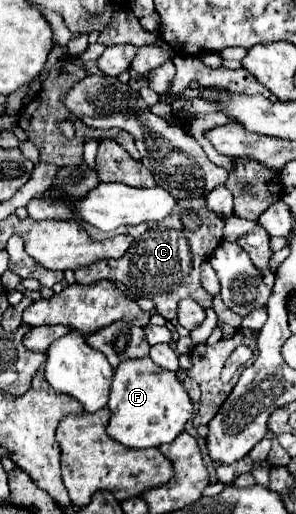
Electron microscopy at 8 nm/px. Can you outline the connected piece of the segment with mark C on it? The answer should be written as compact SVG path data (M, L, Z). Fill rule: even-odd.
M179 200L179 206L195 208L199 216L203 218L203 224L197 232L189 232L185 228L165 228L163 224L139 224L139 226L120 226L118 234L131 234L133 246L127 250L127 254L119 260L99 260L87 268L75 270L75 278L79 284L93 284L97 280L109 278L111 282L121 282L129 290L137 292L143 298L151 298L159 310L159 314L165 320L173 320L177 316L177 304L183 298L195 300L205 310L211 308L211 294L207 294L199 282L199 266L203 260L207 260L213 250L223 242L223 218L211 220L213 216L205 208L205 200L193 202L193 200ZM153 226L153 228L149 228Z

